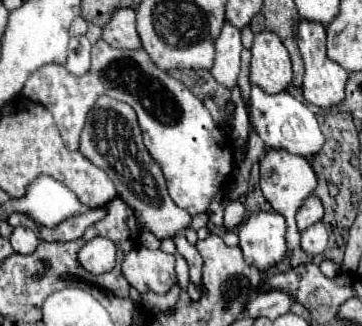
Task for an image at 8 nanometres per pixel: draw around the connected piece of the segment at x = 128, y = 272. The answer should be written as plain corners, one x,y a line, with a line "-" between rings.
133,248
125,254
123,262
123,276
127,282
143,292
157,292
165,294
175,282
175,256
165,254
163,250
149,250
149,248

